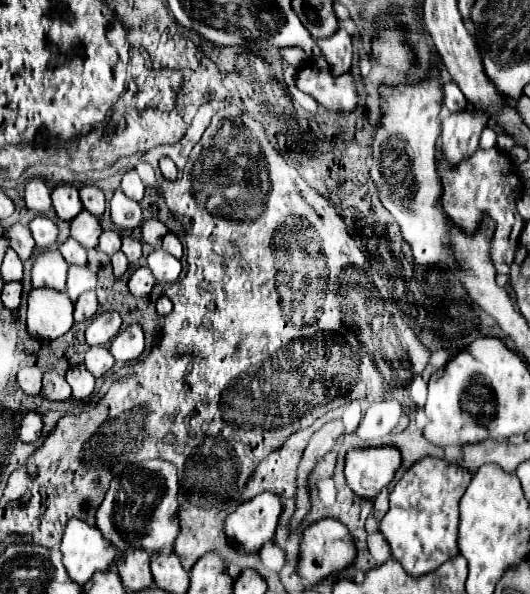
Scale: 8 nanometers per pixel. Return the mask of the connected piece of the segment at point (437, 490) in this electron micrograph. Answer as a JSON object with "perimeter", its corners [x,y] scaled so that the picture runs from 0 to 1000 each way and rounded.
{"perimeter":[[[798,771],[760,798],[745,825],[734,832],[738,855],[715,879],[715,892],[738,923],[738,936],[772,970],[809,966],[866,933],[866,842],[885,811],[889,801],[881,791],[866,791],[840,774]]]}

